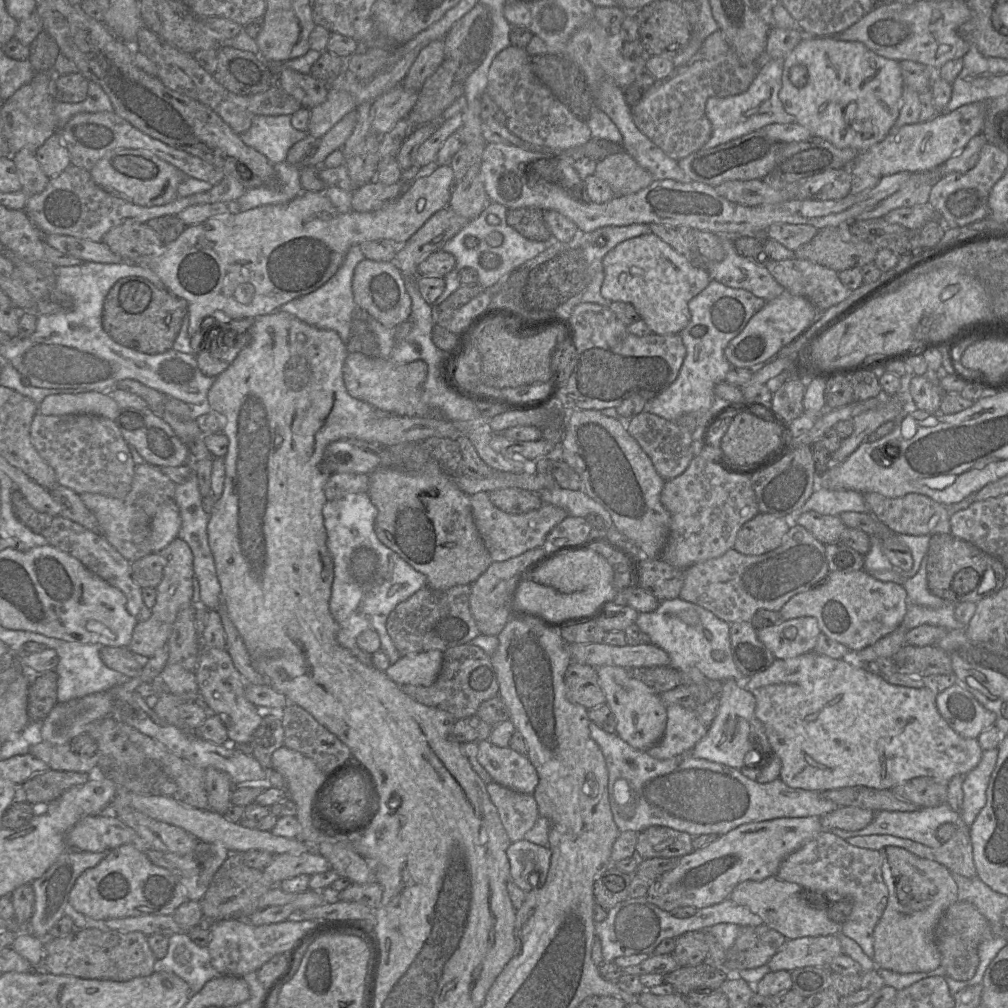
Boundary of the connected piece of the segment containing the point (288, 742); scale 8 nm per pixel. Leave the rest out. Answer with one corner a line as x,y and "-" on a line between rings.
288,703
281,710
281,720
284,729
284,746
311,758
320,770
325,773
325,776
353,758
349,747
321,725
304,708
294,703

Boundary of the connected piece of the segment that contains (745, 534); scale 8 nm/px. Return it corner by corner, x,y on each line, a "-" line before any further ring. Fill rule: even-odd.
758,513
738,531
733,549
744,555
757,556
779,547
792,522
785,516

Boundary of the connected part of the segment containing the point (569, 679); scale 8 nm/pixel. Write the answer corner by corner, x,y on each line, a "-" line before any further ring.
572,661
564,676
567,697
588,710
606,702
596,668

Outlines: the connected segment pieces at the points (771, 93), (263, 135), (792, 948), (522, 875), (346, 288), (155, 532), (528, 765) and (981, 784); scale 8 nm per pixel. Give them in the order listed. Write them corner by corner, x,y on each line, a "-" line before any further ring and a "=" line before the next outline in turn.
770,59
760,69
749,88
741,94
729,97
711,97
707,100
705,105
705,114
711,123
712,132
709,140
702,148
709,149
716,147
750,132
761,130
766,125
772,123
787,124
796,122
795,117
785,111
782,102
779,99
779,91
782,87
783,63
784,59
=
258,115
249,130
239,136
272,164
279,164
286,161
290,148
307,135
293,127
290,115
=
836,935
803,937
786,940
767,965
772,972
793,971
804,967
828,967
831,961
842,954
=
522,839
507,848
510,880
524,892
540,888
546,882
551,861
548,847
=
360,245
352,246
347,252
338,271
317,290
284,304
279,310
287,312
308,325
319,329
333,330
346,343
351,335
352,320
356,304
354,302
352,279
356,266
365,259
=
175,500
160,506
151,523
153,553
160,552
177,537
181,524
180,510
=
482,740
478,743
477,759
489,773
494,782
524,794
533,794
539,782
536,768
527,755
523,755
510,747
498,747
489,740
=
998,749
985,750
979,764
965,775
961,823
970,827
985,806
986,790
998,758

